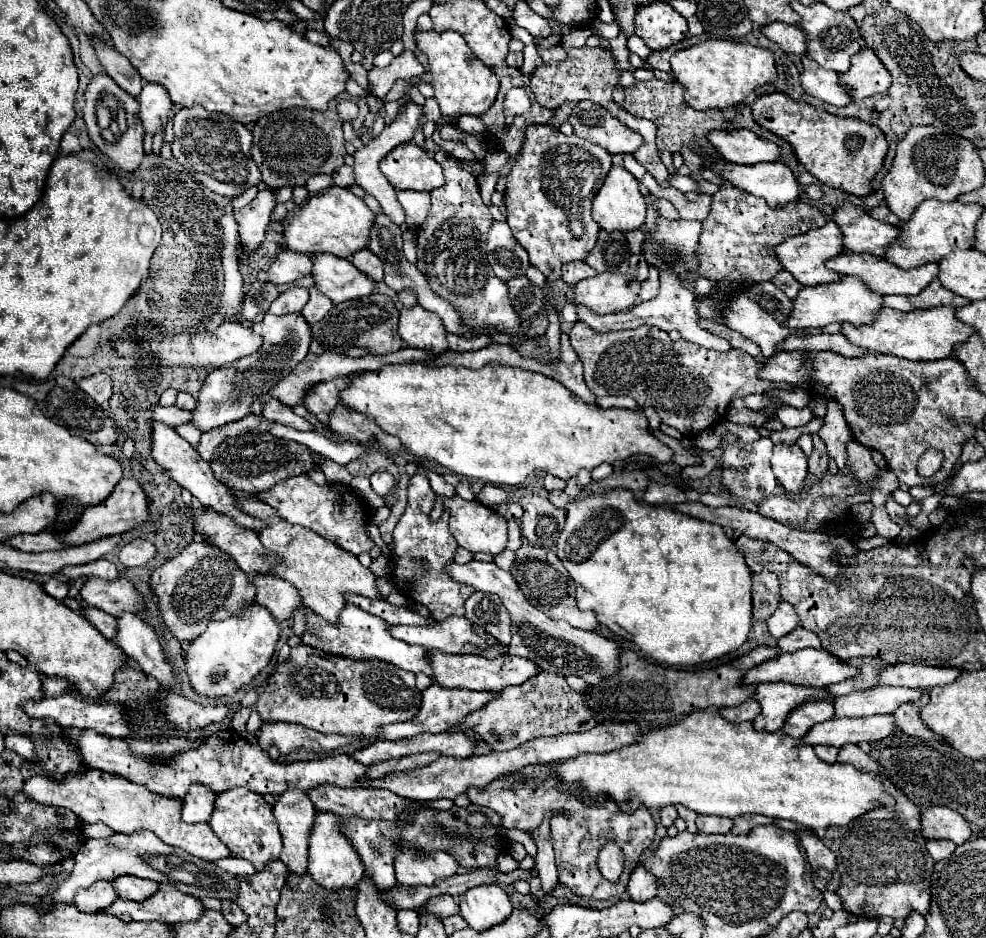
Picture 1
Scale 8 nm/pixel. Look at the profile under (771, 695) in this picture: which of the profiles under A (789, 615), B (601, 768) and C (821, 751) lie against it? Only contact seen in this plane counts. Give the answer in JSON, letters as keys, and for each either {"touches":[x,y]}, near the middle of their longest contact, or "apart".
{"A":"apart","B":{"touches":[764,730]},"C":"apart"}

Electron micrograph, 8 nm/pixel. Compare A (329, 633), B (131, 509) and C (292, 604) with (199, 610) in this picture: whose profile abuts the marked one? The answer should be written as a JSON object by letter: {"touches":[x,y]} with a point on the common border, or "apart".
{"A":"apart","B":"apart","C":{"touches":[253,587]}}

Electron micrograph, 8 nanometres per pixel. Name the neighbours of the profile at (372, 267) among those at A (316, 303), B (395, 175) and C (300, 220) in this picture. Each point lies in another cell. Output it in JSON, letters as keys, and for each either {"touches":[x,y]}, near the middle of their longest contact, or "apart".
{"A":"apart","B":"apart","C":{"touches":[358,250]}}

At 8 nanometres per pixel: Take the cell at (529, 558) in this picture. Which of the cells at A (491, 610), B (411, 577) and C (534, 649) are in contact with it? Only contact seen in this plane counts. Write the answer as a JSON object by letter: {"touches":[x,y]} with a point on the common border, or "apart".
{"A":"apart","B":"apart","C":{"touches":[543,610]}}

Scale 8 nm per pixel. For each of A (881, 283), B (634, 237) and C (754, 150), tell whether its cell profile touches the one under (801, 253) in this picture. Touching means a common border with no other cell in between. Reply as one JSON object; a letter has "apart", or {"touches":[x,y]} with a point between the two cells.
{"A":{"touches":[829,268]},"B":"apart","C":"apart"}

